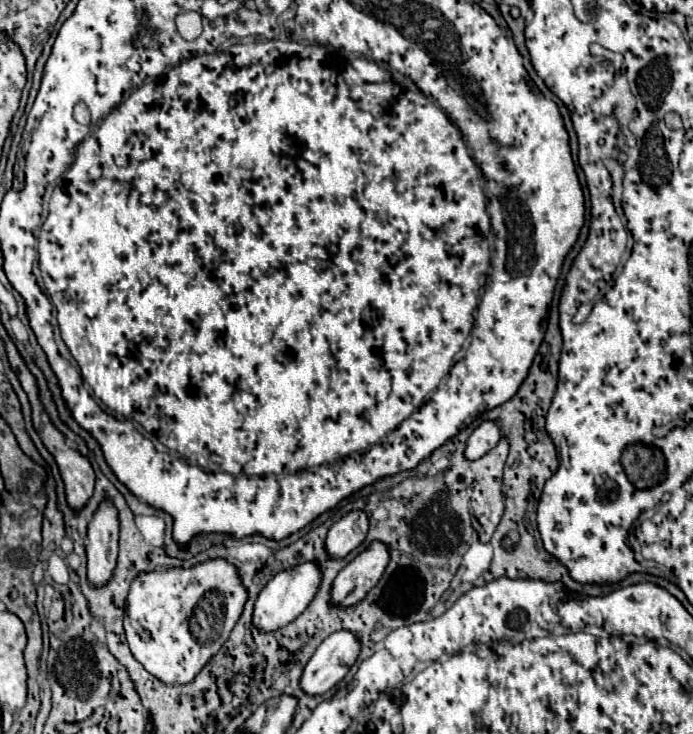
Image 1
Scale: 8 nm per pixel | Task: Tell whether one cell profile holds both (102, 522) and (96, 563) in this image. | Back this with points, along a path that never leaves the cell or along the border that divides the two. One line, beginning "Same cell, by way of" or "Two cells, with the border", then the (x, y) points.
Same cell, by way of (103, 547)

